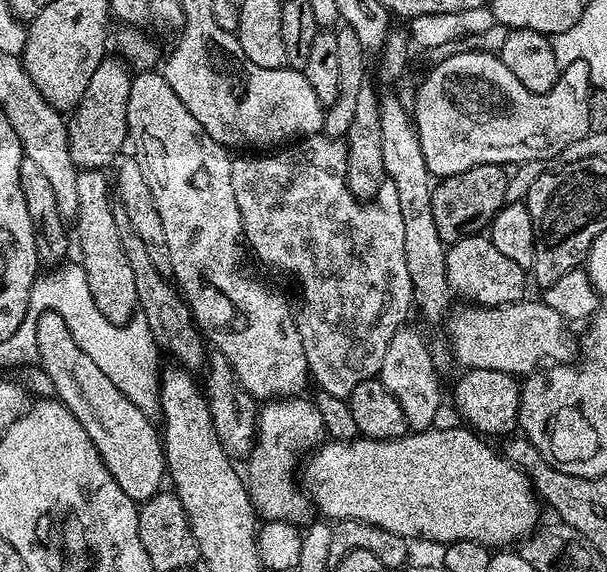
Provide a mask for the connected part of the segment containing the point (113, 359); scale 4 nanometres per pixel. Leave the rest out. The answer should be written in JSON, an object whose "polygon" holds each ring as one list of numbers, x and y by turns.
{"polygon":[[62,263,54,272,38,275,29,295,29,311,33,314,42,312,58,312,71,332,71,338,119,386,139,410,153,414,158,411,161,402,161,378,157,368,159,349,148,328,147,318,135,314,125,324,112,324,99,314,99,306,95,306,95,298,91,298,91,290,87,286,87,274,80,263]]}

